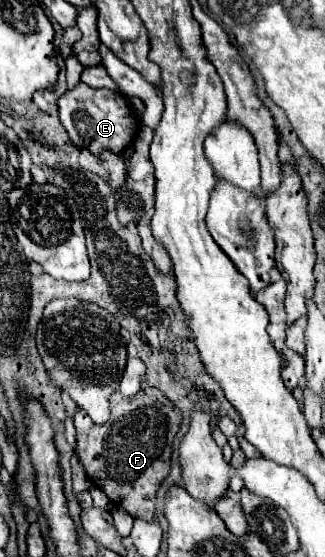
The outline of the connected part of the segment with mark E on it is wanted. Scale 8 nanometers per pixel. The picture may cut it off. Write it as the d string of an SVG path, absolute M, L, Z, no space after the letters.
M80 82L76 88L60 96L58 114L72 144L90 150L94 156L102 154L104 150L122 154L136 140L142 128L138 114L130 108L122 92L106 90L106 88L90 88L84 82Z

